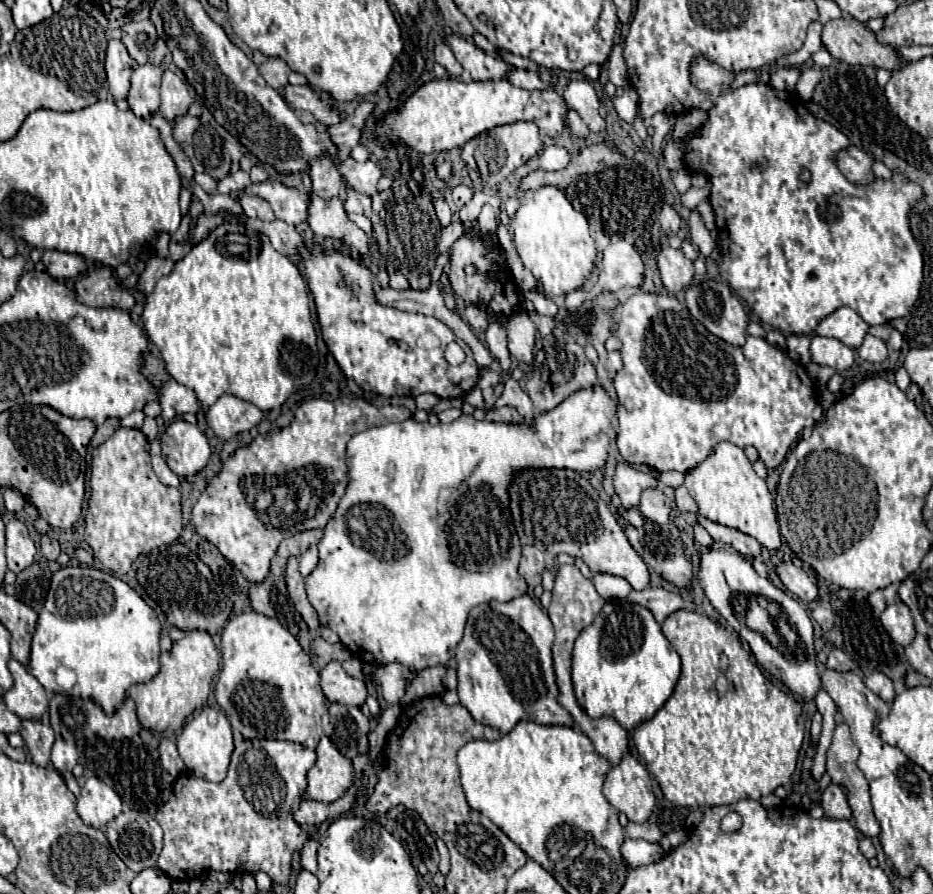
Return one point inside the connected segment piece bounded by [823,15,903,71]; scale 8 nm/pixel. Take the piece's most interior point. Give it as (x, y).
(848, 40)

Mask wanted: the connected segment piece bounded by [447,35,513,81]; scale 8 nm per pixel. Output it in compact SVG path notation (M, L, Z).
M451 35L447 43L453 49L457 61L465 71L471 73L475 81L501 81L513 69L513 65L505 63L503 59L497 59L495 55L489 55L483 49L475 47L475 43L467 37Z

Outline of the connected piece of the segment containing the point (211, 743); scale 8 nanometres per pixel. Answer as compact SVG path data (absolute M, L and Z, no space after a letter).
M205 706L201 713L197 713L183 727L183 733L177 739L177 749L179 749L179 755L181 755L183 763L187 765L187 769L195 777L203 777L203 779L213 781L213 783L223 781L225 775L227 775L227 767L229 767L229 761L231 761L233 749L235 749L231 725L229 725L225 713L210 706Z

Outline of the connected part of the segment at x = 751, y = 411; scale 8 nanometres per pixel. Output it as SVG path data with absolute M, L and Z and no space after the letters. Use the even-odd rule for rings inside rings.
M637 291L633 297L627 299L627 303L621 305L621 323L617 327L617 337L621 339L623 343L623 349L621 349L621 355L623 355L623 369L617 373L615 377L615 391L617 391L617 399L619 399L619 411L617 411L617 417L619 417L619 433L617 433L617 449L621 453L621 457L627 461L627 463L645 463L653 469L657 469L659 473L663 471L681 471L681 473L687 473L689 469L697 467L711 451L717 443L721 441L729 441L741 449L745 447L755 447L761 461L767 465L767 467L777 467L781 465L781 461L785 459L787 451L791 449L791 445L795 443L797 435L801 433L801 429L805 427L813 427L815 421L811 417L811 411L815 407L815 393L813 393L813 381L809 379L807 371L797 365L795 361L791 361L781 349L769 345L765 339L761 337L747 337L747 343L743 347L735 347L719 337L715 337L713 333L709 333L689 311L683 303L679 303L675 297L669 297L669 295L663 295L663 293L643 293L643 291Z

